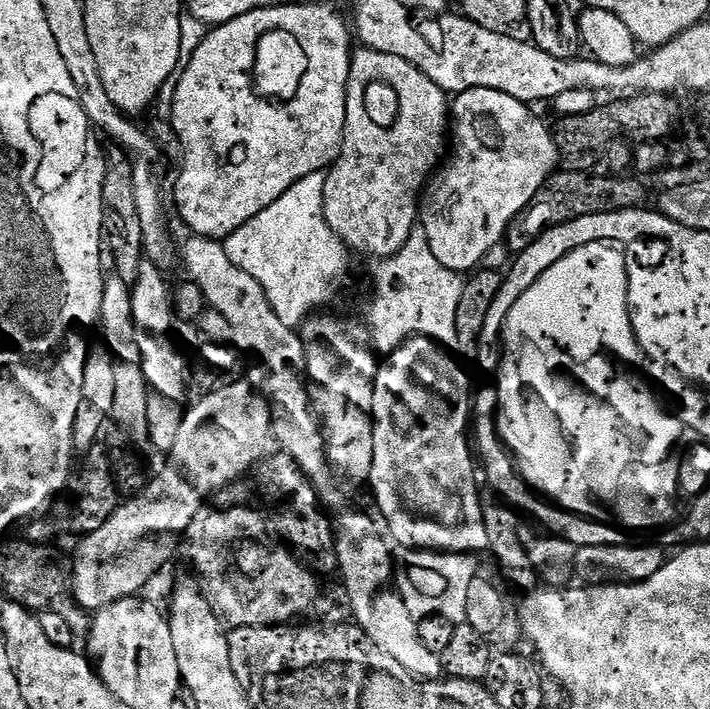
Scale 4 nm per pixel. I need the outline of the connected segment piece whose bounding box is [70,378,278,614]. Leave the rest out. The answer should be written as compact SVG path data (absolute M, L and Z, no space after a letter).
M236 378L227 384L222 384L213 387L213 392L208 392L196 405L189 407L185 411L184 417L182 418L181 425L179 427L178 435L175 436L174 446L166 455L163 457L164 465L160 468L160 473L156 477L152 476L147 481L147 484L138 492L132 499L125 499L123 503L117 507L114 515L106 522L102 522L102 526L98 526L98 530L87 533L83 537L84 540L76 548L76 557L73 555L70 560L70 583L72 585L72 596L76 600L77 604L89 614L95 614L100 609L110 606L114 602L118 602L122 598L127 596L134 596L143 593L143 588L167 566L172 560L172 551L176 548L176 536L183 537L187 533L190 522L197 516L201 508L205 507L209 503L208 500L212 496L212 492L220 492L227 484L232 484L244 471L255 469L256 465L266 457L273 455L277 451L278 441L276 438L276 431L272 428L272 407L268 405L267 400L248 383L247 379Z

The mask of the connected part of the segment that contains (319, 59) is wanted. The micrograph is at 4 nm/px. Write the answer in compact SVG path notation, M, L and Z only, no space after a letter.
M277 2L269 8L259 8L225 24L215 25L205 35L202 46L198 46L198 50L194 50L194 58L190 58L190 66L186 66L186 70L179 73L175 81L176 93L170 121L175 143L180 143L180 152L184 155L180 160L180 177L176 180L176 212L184 219L189 233L223 241L230 234L234 234L234 230L250 222L250 218L262 214L262 210L278 202L278 198L282 198L282 194L286 194L290 186L294 186L310 174L324 172L332 167L335 160L340 157L346 126L346 94L353 51L354 36L350 31L349 21L347 19L344 21L343 14L332 4Z

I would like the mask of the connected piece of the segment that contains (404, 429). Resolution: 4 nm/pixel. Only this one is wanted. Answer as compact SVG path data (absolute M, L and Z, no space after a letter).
M409 336L404 343L399 344L399 346L393 350L393 352L387 353L383 357L382 363L379 365L377 370L376 385L374 386L374 400L373 400L373 416L372 416L372 437L374 438L374 450L372 451L372 470L370 473L370 481L372 480L372 492L376 495L376 504L380 507L380 512L384 515L384 520L388 523L388 528L392 531L391 539L397 540L397 545L400 548L415 548L417 550L427 550L429 552L466 552L469 554L480 554L480 551L483 553L488 546L488 539L486 538L486 526L482 526L482 505L480 503L480 488L478 483L476 484L475 476L478 468L474 463L474 452L470 447L470 413L473 411L474 404L470 399L470 388L468 392L468 376L466 373L460 369L460 364L451 356L451 351L445 350L441 345L437 344L435 340L431 340L429 336Z

